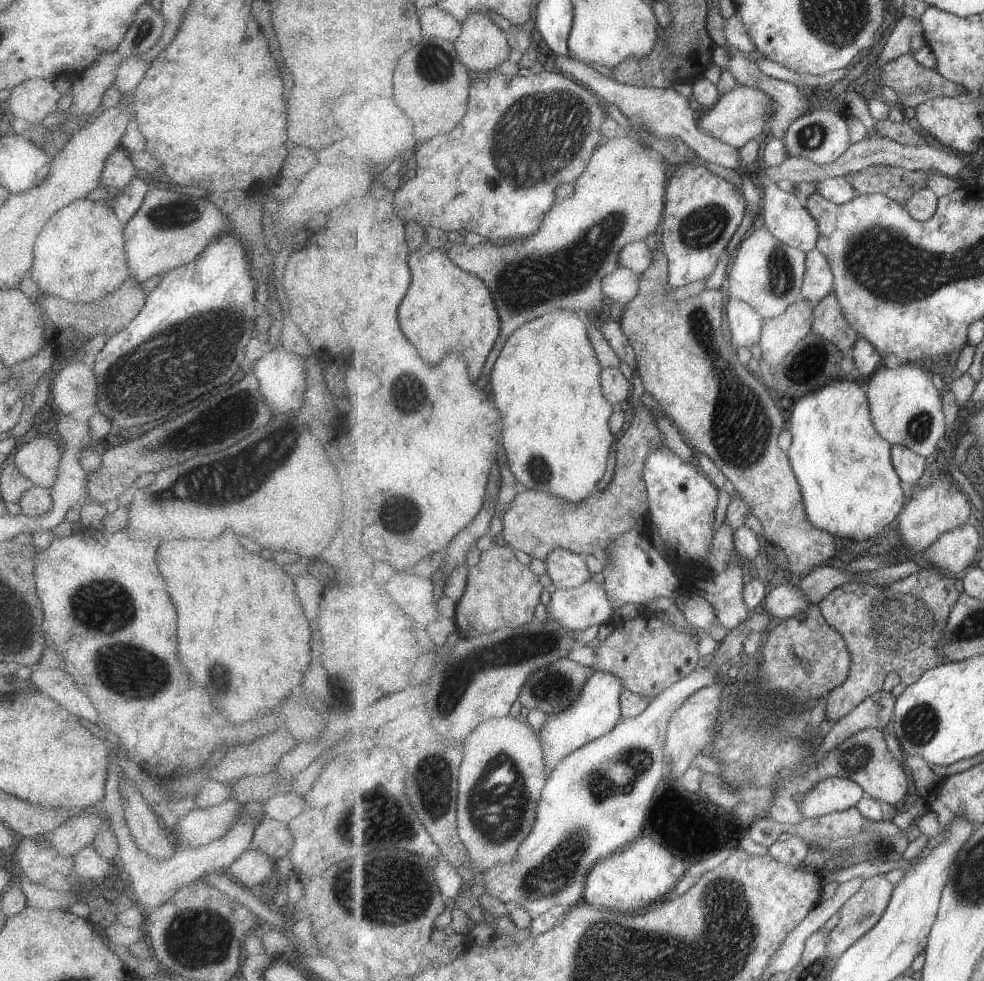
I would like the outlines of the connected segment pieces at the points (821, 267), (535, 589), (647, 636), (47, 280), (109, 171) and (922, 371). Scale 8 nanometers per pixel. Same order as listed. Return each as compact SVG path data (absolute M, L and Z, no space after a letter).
M818 248L809 251L802 295L815 305L834 291L834 282L834 274L827 255Z
M503 541L493 543L490 549L481 552L480 561L474 567L470 567L465 595L456 605L454 621L457 633L466 638L479 634L492 634L501 628L519 628L519 626L528 625L536 620L535 610L541 604L543 589L545 590L545 587L539 582L539 575L537 576L530 565L523 564L515 556L515 552L509 544L505 544Z
M645 616L623 619L615 623L615 630L599 645L597 662L592 668L617 674L617 678L623 678L626 690L656 698L665 688L670 688L702 667L705 661L699 656L697 648L703 633L702 628L701 636L685 636L651 616L647 620Z
M83 197L60 208L42 226L35 238L33 247L34 257L29 275L45 296L64 298L76 303L92 303L102 299L106 294L113 292L125 279L129 278L129 269L125 260L124 238L122 222L101 201L92 201Z
M117 144L117 147L113 147L104 160L99 175L100 185L116 192L131 184L131 180L134 180L135 177L136 172L130 157Z
M904 363L894 369L881 366L870 378L868 397L872 417L881 436L890 443L911 447L932 460L938 454L939 440L945 436L947 420L943 412L943 392L937 388L923 363Z

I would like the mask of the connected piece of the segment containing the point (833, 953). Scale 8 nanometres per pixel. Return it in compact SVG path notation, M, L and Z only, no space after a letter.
M884 875L870 877L863 882L861 888L851 895L839 910L839 922L830 934L827 956L839 958L849 947L852 947L864 934L867 934L880 920L888 909L895 887Z

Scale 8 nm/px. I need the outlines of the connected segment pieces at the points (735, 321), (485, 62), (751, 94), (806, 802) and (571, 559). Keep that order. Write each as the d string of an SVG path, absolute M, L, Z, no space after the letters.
M739 297L729 298L726 309L727 332L730 341L739 348L750 350L762 337L765 320L748 302Z
M479 13L468 18L455 43L460 59L477 74L495 71L500 64L512 60L514 52L504 33L490 18Z
M737 83L699 122L699 128L709 136L742 149L750 140L766 136L765 130L772 114L773 98L762 90Z
M827 777L817 778L817 784L798 799L805 819L818 819L835 811L857 807L865 796L864 788L853 779Z
M555 549L545 560L546 573L556 589L571 589L591 580L582 554L567 549Z

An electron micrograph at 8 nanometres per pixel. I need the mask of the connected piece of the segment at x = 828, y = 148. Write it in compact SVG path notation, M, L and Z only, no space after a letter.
M825 108L809 111L793 121L783 139L788 150L788 156L805 157L820 165L834 163L852 145L849 124L847 124L847 112L843 109L834 111Z

